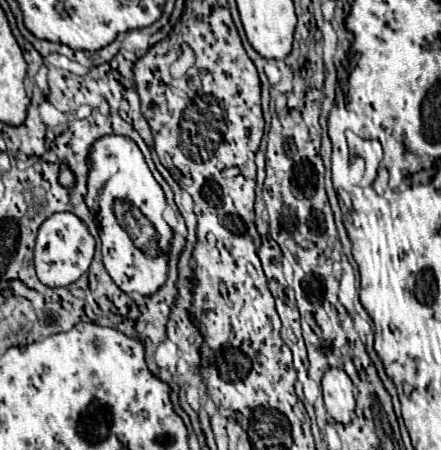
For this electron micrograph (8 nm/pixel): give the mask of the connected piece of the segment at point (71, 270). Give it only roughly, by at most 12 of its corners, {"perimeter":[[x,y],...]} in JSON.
{"perimeter":[[68,212],[40,226],[42,284],[70,286],[90,268],[94,238]]}

